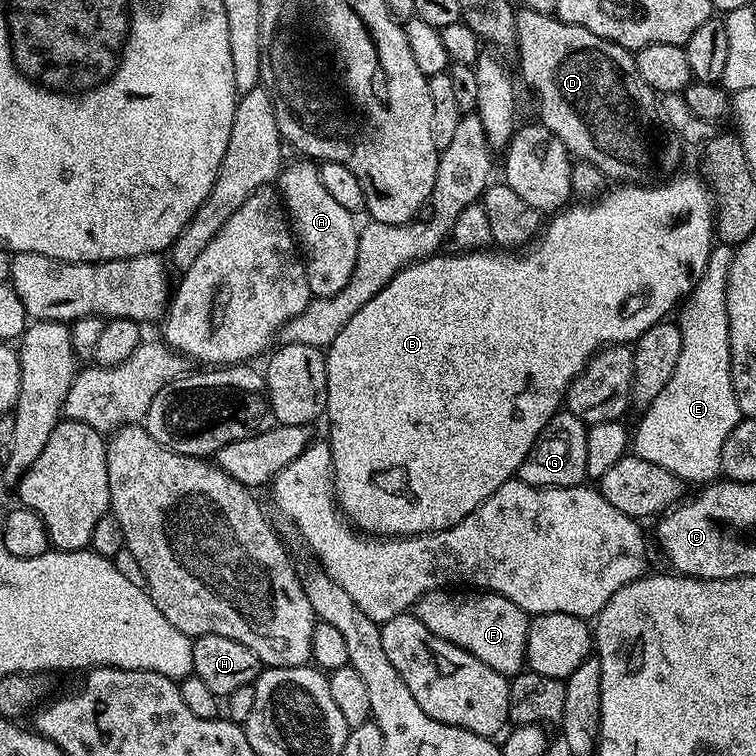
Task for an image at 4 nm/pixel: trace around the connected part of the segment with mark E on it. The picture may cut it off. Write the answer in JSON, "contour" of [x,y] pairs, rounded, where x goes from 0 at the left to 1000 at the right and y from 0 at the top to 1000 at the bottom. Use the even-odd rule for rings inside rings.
{"contour":[[[943,321],[934,357],[929,357],[929,362],[918,372],[915,385],[898,409],[902,468],[897,468],[897,484],[892,484],[886,505],[876,511],[876,521],[870,521],[870,526],[865,526],[865,532],[860,532],[860,537],[851,541],[848,550],[852,552],[843,558],[841,566],[839,561],[839,575],[833,582],[840,603],[854,606],[854,611],[865,611],[865,616],[876,616],[876,622],[886,622],[886,627],[892,627],[898,635],[917,635],[921,643],[946,636],[954,628],[955,590],[966,569],[971,569],[971,563],[981,554],[968,509],[968,470],[960,415],[960,378],[970,332],[970,324]]]}

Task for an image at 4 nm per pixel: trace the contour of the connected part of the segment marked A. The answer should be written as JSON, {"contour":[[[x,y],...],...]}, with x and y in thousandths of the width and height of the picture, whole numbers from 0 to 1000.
{"contour":[[[393,210],[393,217],[377,216],[368,234],[368,253],[376,271],[376,279],[384,292],[386,311],[399,335],[405,368],[410,373],[414,393],[440,392],[447,389],[463,373],[463,362],[468,362],[468,347],[474,341],[474,295],[472,287],[460,280],[426,246],[422,221],[411,210]]]}

